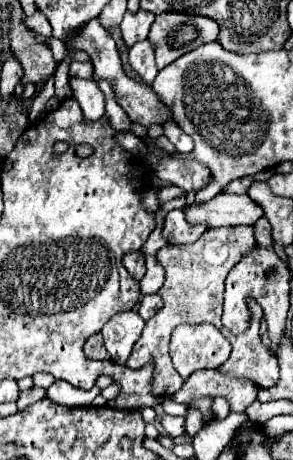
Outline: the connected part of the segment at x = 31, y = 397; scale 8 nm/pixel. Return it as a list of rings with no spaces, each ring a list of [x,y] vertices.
[[[32,386],[32,388],[24,390],[24,392],[20,392],[20,396],[18,396],[18,410],[24,410],[26,406],[30,406],[30,404],[34,404],[38,400],[44,400],[44,398],[46,398],[46,390]]]

